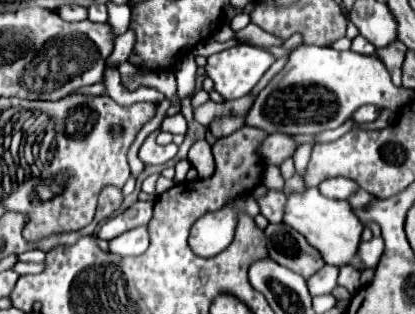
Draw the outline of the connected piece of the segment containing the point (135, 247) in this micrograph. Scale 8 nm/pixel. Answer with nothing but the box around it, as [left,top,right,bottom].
[109,226,149,256]

